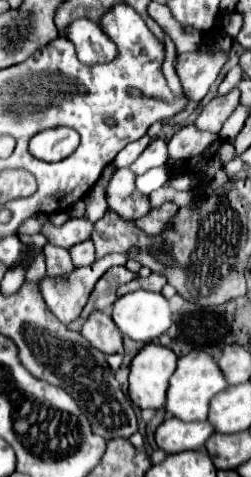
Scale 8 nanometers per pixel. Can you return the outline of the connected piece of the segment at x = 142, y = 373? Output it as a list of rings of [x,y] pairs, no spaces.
[[[146,344],[132,360],[128,392],[138,408],[164,408],[168,380],[178,356],[162,344]]]

